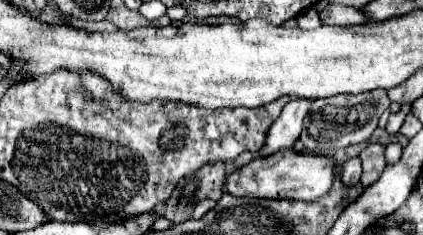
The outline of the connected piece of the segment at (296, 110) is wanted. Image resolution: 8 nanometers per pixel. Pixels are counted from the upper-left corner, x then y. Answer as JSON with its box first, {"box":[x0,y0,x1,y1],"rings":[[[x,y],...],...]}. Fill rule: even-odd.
{"box":[234,100,312,166],"rings":[[[290,100],[282,114],[276,118],[276,122],[272,124],[270,132],[268,132],[268,138],[266,138],[266,144],[264,148],[258,152],[258,154],[250,154],[250,152],[244,152],[240,154],[236,160],[234,160],[234,166],[242,166],[242,164],[248,164],[252,158],[256,156],[268,156],[268,154],[274,154],[278,150],[286,150],[286,148],[292,148],[292,144],[298,140],[300,136],[300,130],[302,130],[302,120],[304,116],[308,114],[310,110],[310,104],[312,100]]]}

